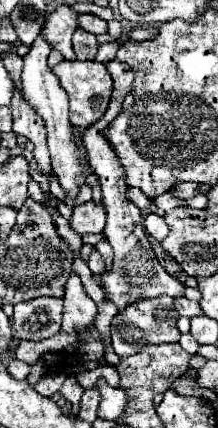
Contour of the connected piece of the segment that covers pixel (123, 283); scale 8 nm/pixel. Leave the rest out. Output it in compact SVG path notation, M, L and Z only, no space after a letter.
M118 59L108 61L106 67L108 67L108 73L112 75L112 79L114 79L114 91L112 91L110 105L108 105L106 113L100 117L100 121L90 125L82 133L84 133L84 147L86 147L88 157L90 157L90 167L98 175L102 191L104 191L104 207L106 207L106 215L108 215L104 235L110 241L112 251L114 251L114 267L112 267L110 273L102 275L102 283L104 283L102 287L110 295L110 301L118 307L118 311L124 311L130 303L134 303L136 299L142 299L142 297L160 297L160 295L180 297L182 291L184 291L184 285L178 279L174 279L172 275L168 275L164 271L164 267L158 263L158 259L156 259L156 255L154 255L154 251L148 243L146 229L142 227L140 209L126 199L126 187L128 185L124 181L124 171L120 169L118 157L114 155L110 143L106 143L106 137L102 135L106 125L110 125L114 121L114 117L118 117L118 111L122 109L124 95L130 91L132 79L134 79L132 69Z

